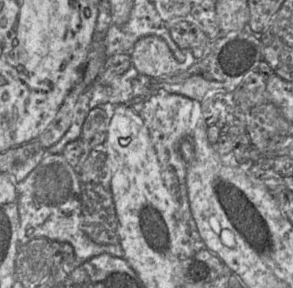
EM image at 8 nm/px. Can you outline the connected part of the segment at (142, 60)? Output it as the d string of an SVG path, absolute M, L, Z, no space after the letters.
M156 35L141 37L134 44L130 59L132 66L142 75L151 79L170 77L187 70L195 59L190 50L182 50L187 60L177 62L167 43Z

